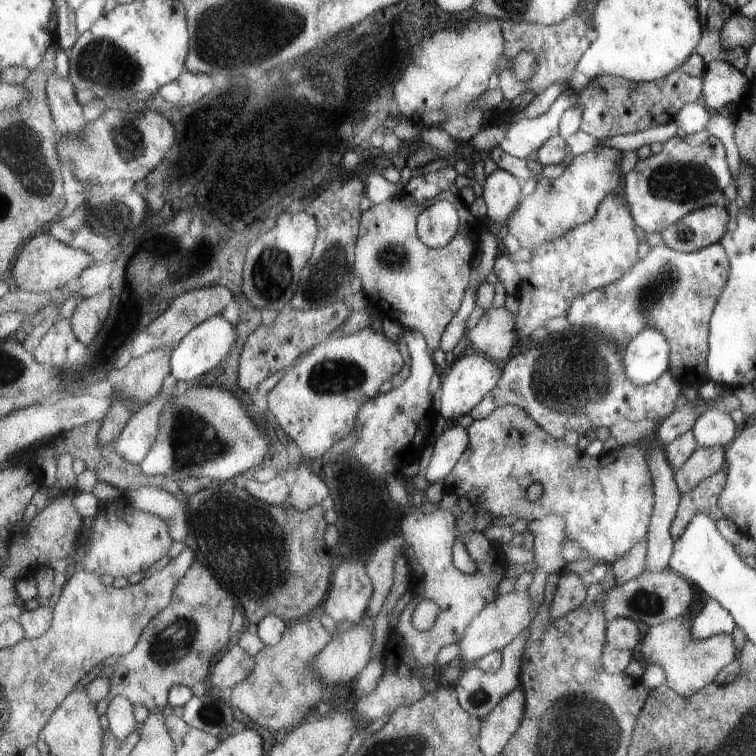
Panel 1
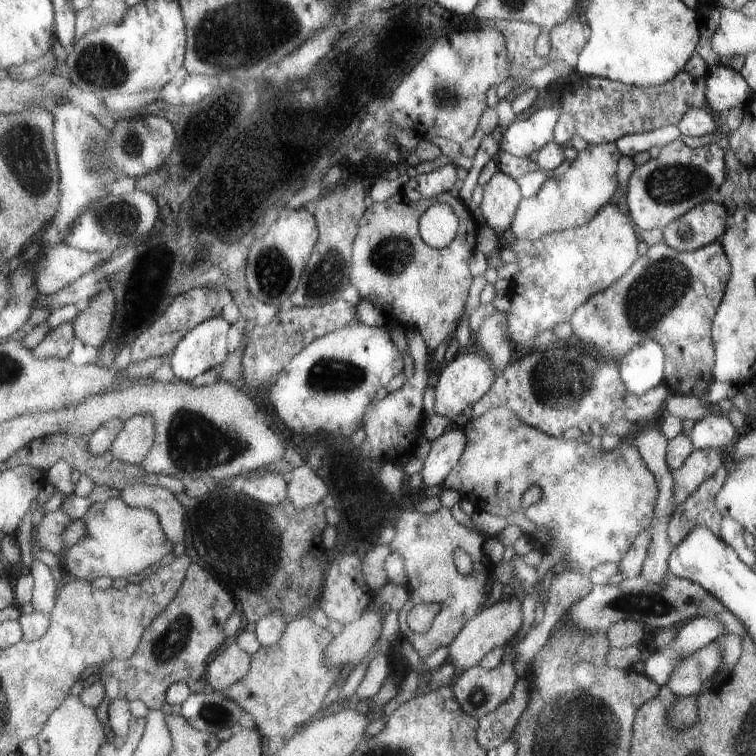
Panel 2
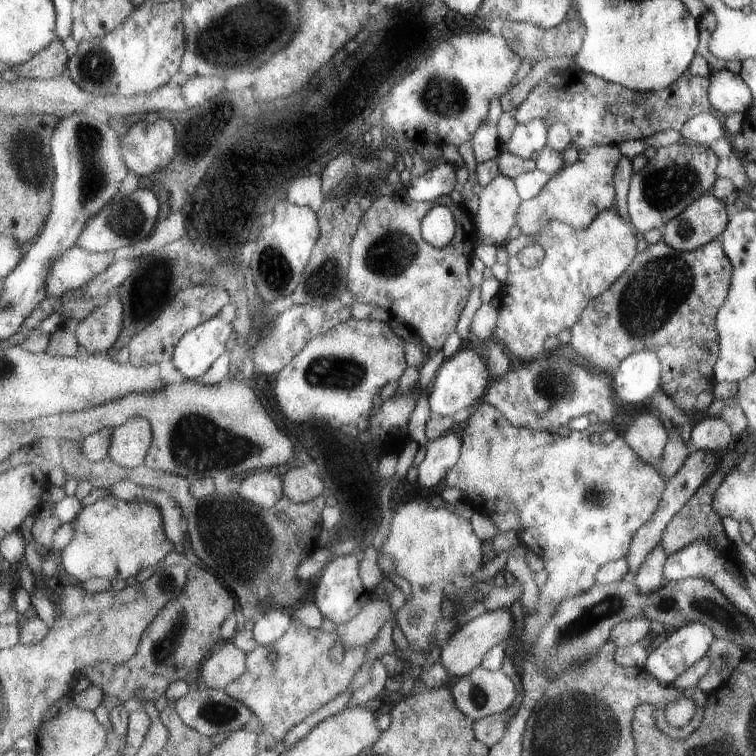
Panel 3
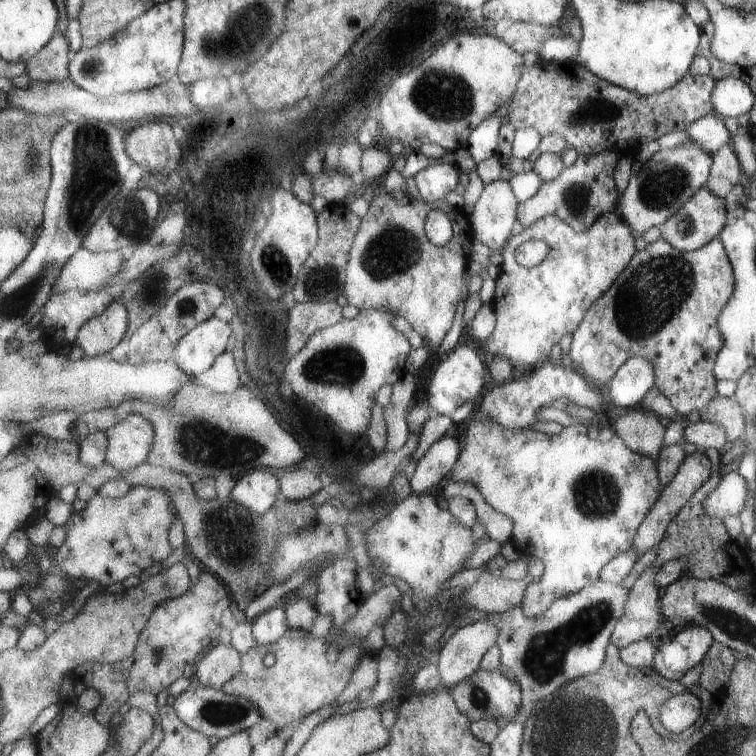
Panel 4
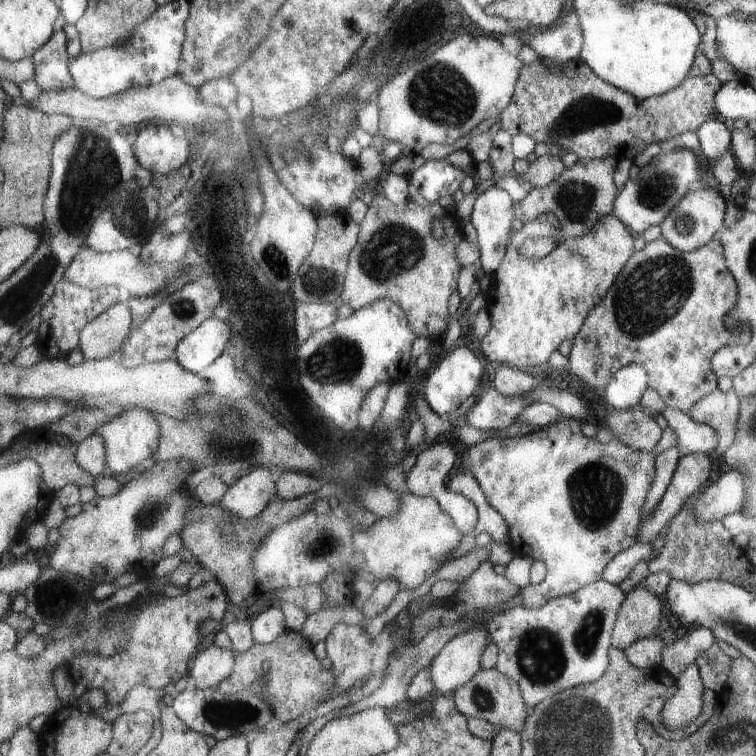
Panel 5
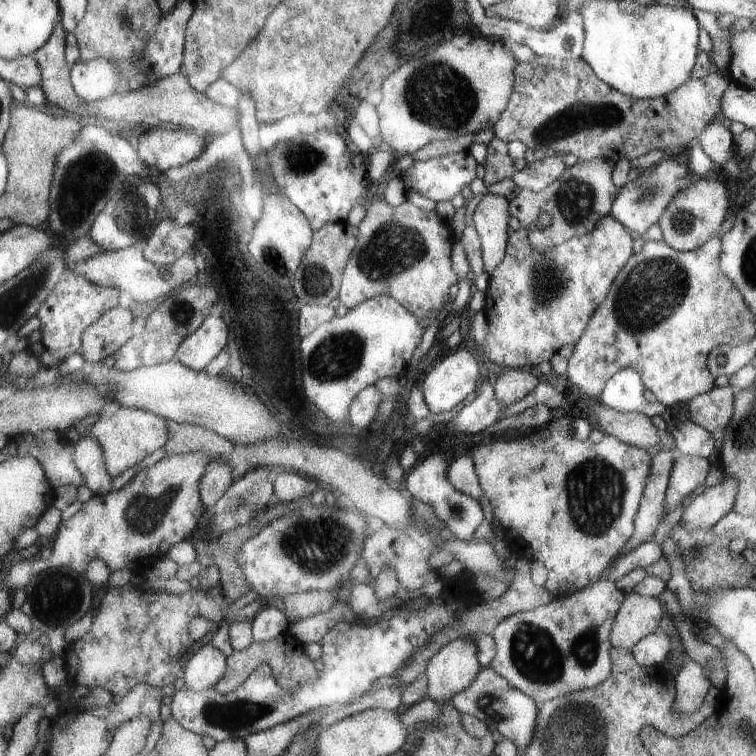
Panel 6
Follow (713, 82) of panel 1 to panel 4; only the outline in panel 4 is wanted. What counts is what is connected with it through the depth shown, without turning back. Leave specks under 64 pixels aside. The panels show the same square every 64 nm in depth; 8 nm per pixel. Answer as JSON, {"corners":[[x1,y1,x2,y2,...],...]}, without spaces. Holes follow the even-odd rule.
{"corners":[[723,78,711,92,711,106,721,120,739,118,753,110,755,94,743,78]]}

